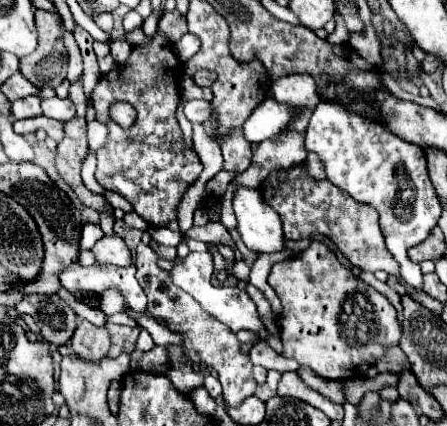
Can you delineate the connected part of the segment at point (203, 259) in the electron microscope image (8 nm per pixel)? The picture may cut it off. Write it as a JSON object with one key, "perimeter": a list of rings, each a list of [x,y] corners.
{"perimeter":[[[191,252],[187,258],[183,258],[181,264],[177,264],[171,270],[171,278],[185,292],[189,292],[211,316],[215,316],[219,322],[227,324],[233,332],[239,330],[251,330],[257,332],[263,340],[267,340],[267,330],[263,322],[259,320],[259,314],[255,310],[253,300],[245,290],[239,290],[237,286],[215,286],[213,284],[213,258],[209,252]]]}

